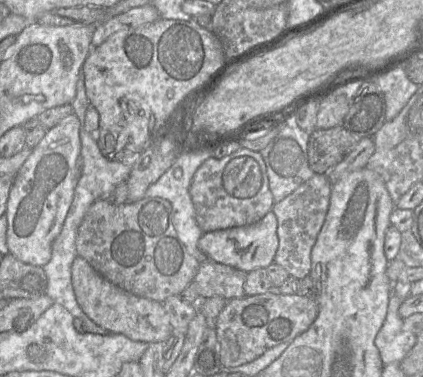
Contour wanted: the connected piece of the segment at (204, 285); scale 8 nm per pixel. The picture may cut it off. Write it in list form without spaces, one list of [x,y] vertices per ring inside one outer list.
[[[212,260],[199,263],[193,280],[197,284],[200,299],[219,296],[226,300],[245,296],[244,283],[247,273]]]

